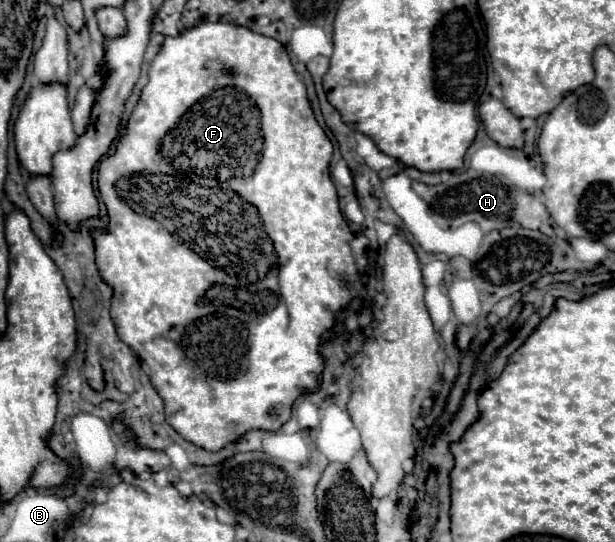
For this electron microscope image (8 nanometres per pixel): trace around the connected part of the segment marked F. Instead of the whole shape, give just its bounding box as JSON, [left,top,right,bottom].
[93,20,363,452]

